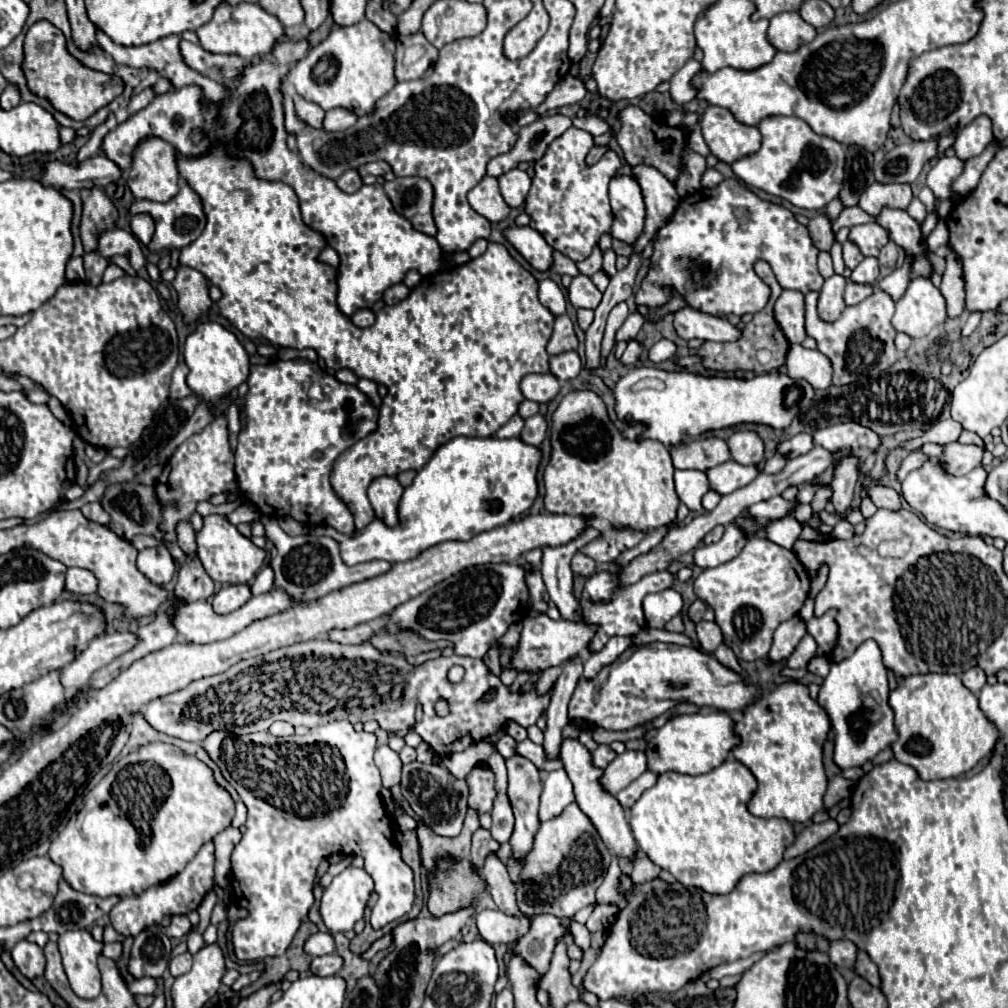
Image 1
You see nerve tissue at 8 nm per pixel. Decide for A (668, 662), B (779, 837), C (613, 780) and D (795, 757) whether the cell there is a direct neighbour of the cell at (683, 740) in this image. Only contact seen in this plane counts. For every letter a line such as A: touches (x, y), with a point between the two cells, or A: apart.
A: touches (716, 709)
B: touches (694, 775)
C: touches (646, 760)
D: touches (735, 735)

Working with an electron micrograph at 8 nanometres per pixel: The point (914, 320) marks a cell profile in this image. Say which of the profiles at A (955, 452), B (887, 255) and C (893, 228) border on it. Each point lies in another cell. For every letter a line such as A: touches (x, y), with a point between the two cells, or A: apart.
A: apart
B: apart
C: touches (920, 277)

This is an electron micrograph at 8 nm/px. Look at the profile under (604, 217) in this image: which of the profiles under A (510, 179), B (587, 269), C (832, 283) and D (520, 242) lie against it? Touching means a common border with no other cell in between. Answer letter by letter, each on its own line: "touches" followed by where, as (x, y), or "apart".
A: touches (527, 192)
B: touches (588, 255)
C: apart
D: touches (542, 236)

